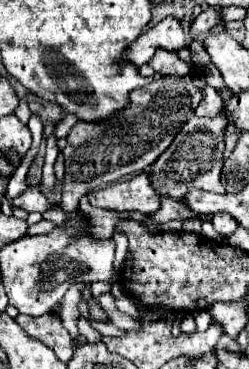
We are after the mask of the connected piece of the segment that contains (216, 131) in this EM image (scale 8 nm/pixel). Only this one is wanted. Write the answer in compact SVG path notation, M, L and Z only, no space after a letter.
M221 110L215 118L193 116L185 128L175 136L171 146L151 164L151 182L155 182L155 192L159 196L169 196L183 204L187 190L213 190L225 192L221 184L221 168L225 160L225 128L229 126L229 114Z

